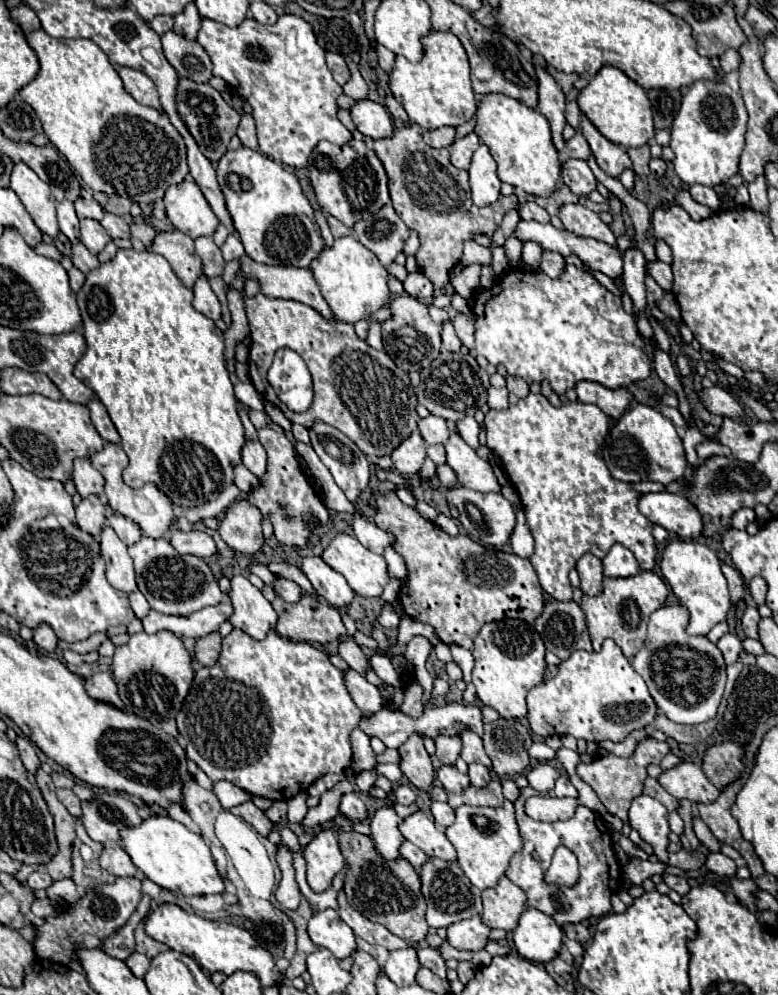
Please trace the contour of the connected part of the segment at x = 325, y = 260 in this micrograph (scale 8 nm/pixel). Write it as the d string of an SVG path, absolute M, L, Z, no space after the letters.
M352 234L336 238L332 246L322 248L322 252L312 260L310 270L336 320L354 324L362 318L368 318L374 310L388 302L388 270L378 262L374 252L362 246Z

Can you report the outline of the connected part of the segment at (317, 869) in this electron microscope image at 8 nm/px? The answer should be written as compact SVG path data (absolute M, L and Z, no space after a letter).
M320 826L314 830L314 838L304 846L306 878L314 892L324 892L332 878L344 868L344 856L340 854L334 830Z

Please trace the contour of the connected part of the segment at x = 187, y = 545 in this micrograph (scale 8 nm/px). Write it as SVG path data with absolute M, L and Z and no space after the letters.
M192 530L192 532L172 532L172 546L182 554L194 554L198 558L208 558L218 552L214 538L208 532Z

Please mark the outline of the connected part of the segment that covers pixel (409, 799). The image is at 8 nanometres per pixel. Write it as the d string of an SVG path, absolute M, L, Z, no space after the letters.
M400 784L400 786L396 786L394 790L392 790L392 794L394 794L394 800L398 802L398 804L412 804L414 800L416 800L416 794L414 794L414 790L412 788L408 788L408 786L404 786L404 784Z

